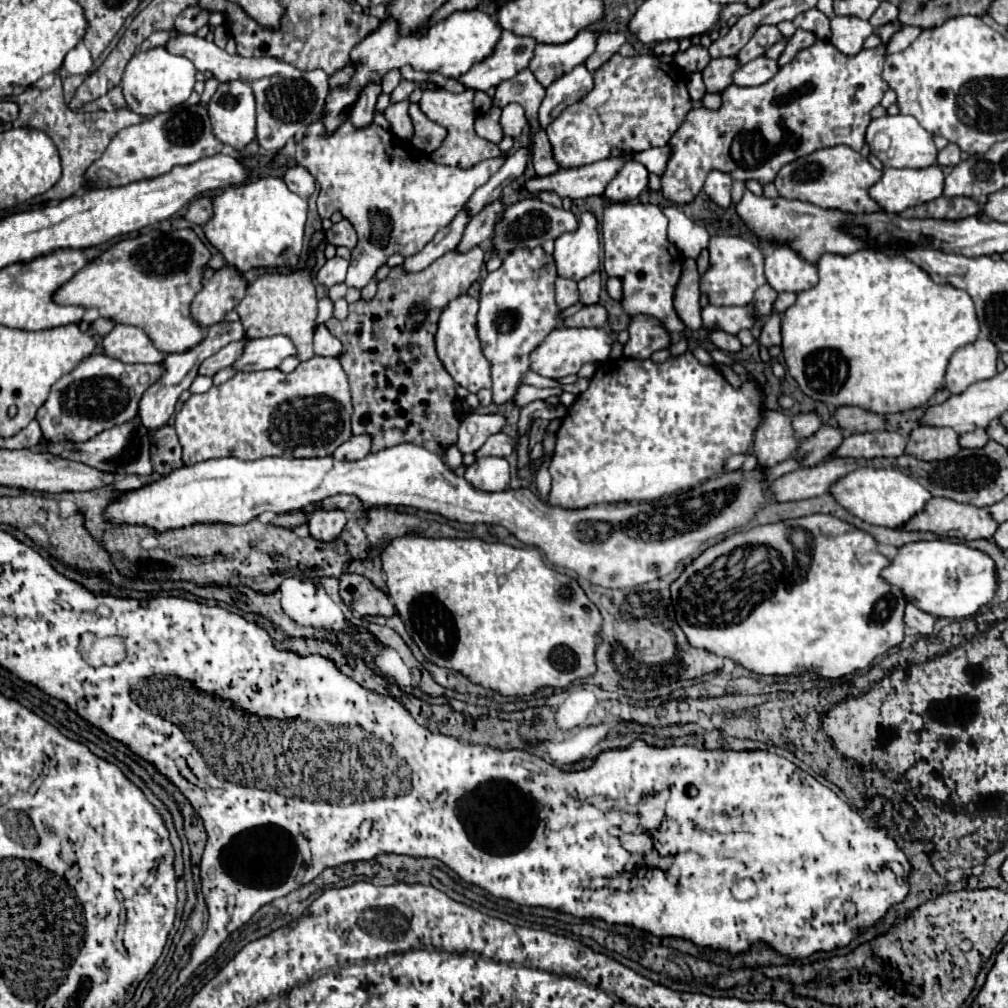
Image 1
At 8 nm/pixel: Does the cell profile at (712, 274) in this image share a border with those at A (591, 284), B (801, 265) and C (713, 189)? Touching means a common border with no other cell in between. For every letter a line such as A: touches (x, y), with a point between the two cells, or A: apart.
A: apart
B: touches (764, 268)
C: apart

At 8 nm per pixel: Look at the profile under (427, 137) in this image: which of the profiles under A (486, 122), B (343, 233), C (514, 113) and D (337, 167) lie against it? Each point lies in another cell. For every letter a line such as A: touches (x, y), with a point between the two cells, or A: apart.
A: apart
B: apart
C: apart
D: touches (417, 149)

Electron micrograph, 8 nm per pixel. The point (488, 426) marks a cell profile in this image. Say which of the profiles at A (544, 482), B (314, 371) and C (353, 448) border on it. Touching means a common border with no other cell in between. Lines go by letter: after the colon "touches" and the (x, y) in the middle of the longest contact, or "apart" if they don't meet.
A: apart
B: apart
C: apart

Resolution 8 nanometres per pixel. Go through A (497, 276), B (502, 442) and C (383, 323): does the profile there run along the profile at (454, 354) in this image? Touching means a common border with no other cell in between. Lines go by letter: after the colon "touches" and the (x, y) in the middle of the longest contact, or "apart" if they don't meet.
A: touches (479, 345)
B: apart
C: touches (434, 340)

